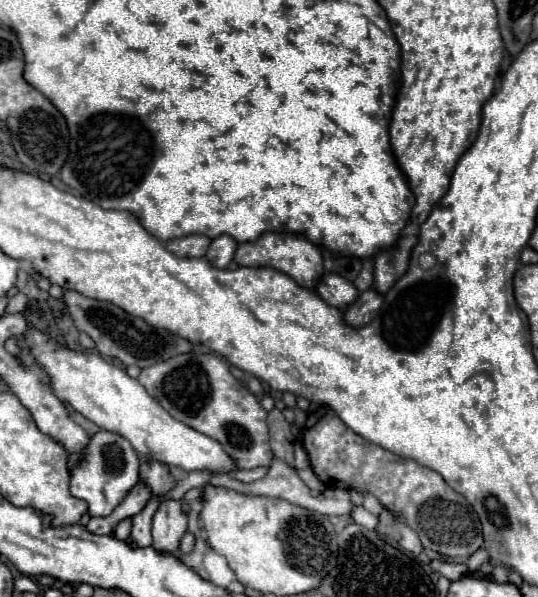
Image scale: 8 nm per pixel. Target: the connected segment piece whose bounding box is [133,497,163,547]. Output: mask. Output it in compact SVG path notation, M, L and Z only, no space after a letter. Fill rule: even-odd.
M151 497L147 505L133 517L133 541L139 547L149 547L151 545L151 519L159 507L163 497Z

